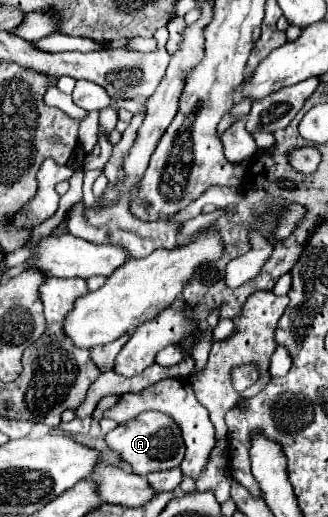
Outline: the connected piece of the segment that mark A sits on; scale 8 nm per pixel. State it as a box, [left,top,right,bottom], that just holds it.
[106,412,184,476]

